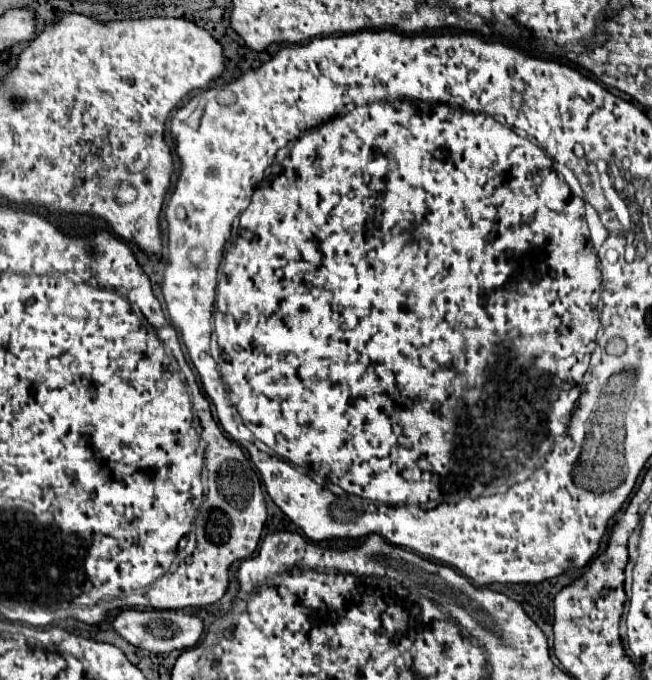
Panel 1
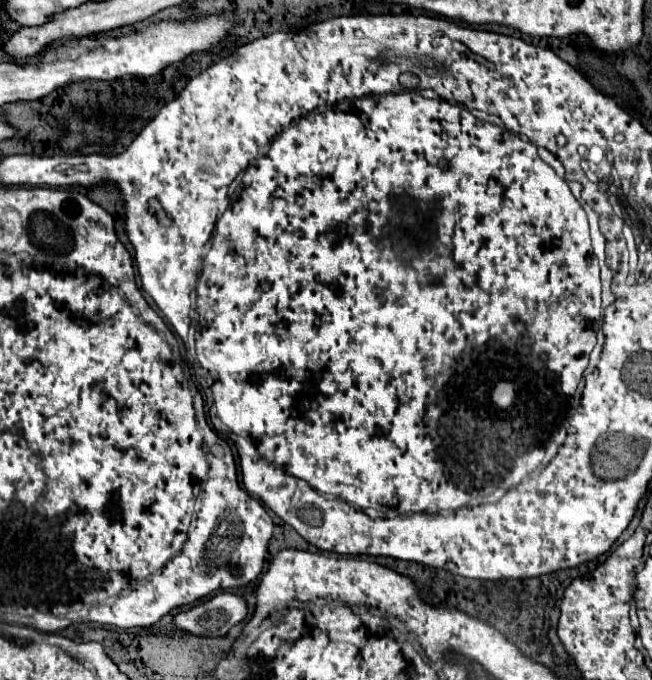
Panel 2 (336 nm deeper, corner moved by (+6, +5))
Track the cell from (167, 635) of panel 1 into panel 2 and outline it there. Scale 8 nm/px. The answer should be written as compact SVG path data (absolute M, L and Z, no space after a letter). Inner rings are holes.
M221 592L189 610L175 614L173 624L195 636L225 636L231 626L247 616L243 598Z

